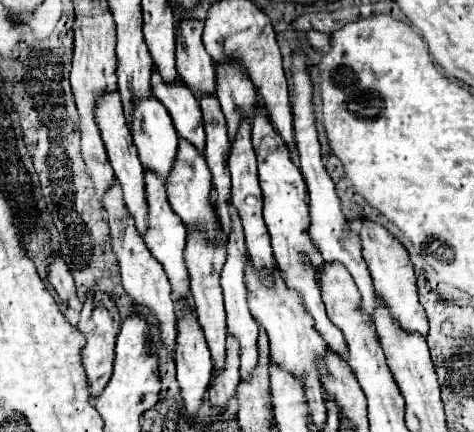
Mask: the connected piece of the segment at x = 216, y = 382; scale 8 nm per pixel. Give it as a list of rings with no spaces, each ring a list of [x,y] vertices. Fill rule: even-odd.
[[[230,333],[226,335],[226,361],[224,369],[220,375],[212,375],[210,387],[208,387],[208,399],[212,405],[224,407],[234,395],[236,387],[240,383],[240,373],[238,373],[238,339],[234,339]]]

